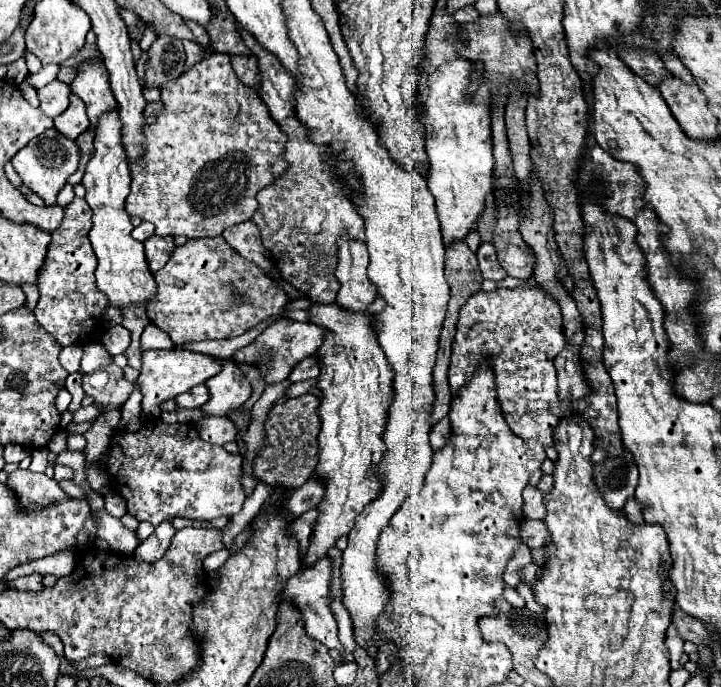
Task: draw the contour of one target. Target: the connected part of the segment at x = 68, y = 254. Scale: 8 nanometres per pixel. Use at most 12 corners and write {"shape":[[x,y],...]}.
{"shape":[[75,198],[39,270],[37,322],[61,344],[99,342],[93,222]]}

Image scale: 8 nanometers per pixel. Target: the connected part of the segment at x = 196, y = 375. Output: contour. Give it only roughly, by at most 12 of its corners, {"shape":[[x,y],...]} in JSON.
{"shape":[[191,350],[145,352],[137,386],[143,414],[219,372]]}

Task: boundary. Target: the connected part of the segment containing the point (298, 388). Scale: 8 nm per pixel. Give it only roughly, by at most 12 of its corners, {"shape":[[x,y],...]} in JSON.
{"shape":[[317,378],[291,384],[287,396],[291,398],[307,394],[317,386]]}

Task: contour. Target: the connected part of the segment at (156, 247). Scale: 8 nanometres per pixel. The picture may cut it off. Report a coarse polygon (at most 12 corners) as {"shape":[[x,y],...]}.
{"shape":[[173,236],[145,242],[151,272],[161,270],[177,246]]}

